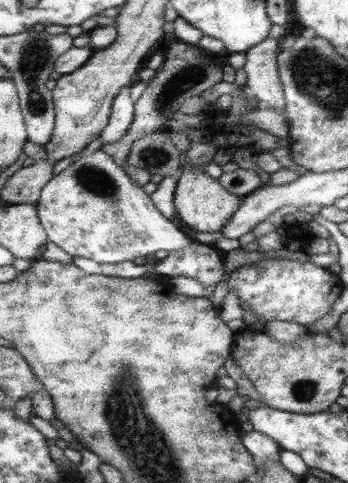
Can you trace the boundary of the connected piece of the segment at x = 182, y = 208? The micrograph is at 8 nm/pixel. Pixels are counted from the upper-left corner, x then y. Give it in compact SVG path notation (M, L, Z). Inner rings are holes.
M190 142L190 147L186 151L186 162L188 163L183 166L182 177L178 180L175 195L176 209L181 220L196 232L209 232L215 238L219 236L219 232L224 230L225 225L229 224L244 201L242 196L229 192L219 179L205 172L203 166L213 162L217 149L211 142L203 144Z

